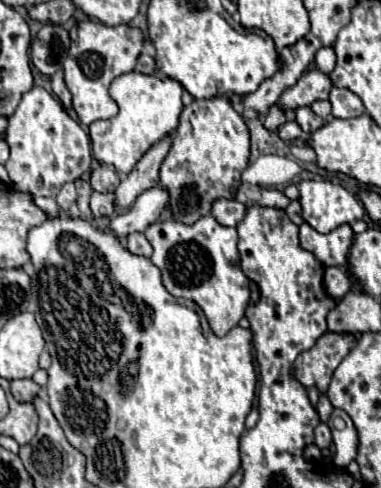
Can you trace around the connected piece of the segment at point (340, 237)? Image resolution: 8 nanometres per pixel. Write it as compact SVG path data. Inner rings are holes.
M310 224L300 226L300 246L312 252L324 266L346 266L354 232L348 224L332 230L330 234L316 232Z

